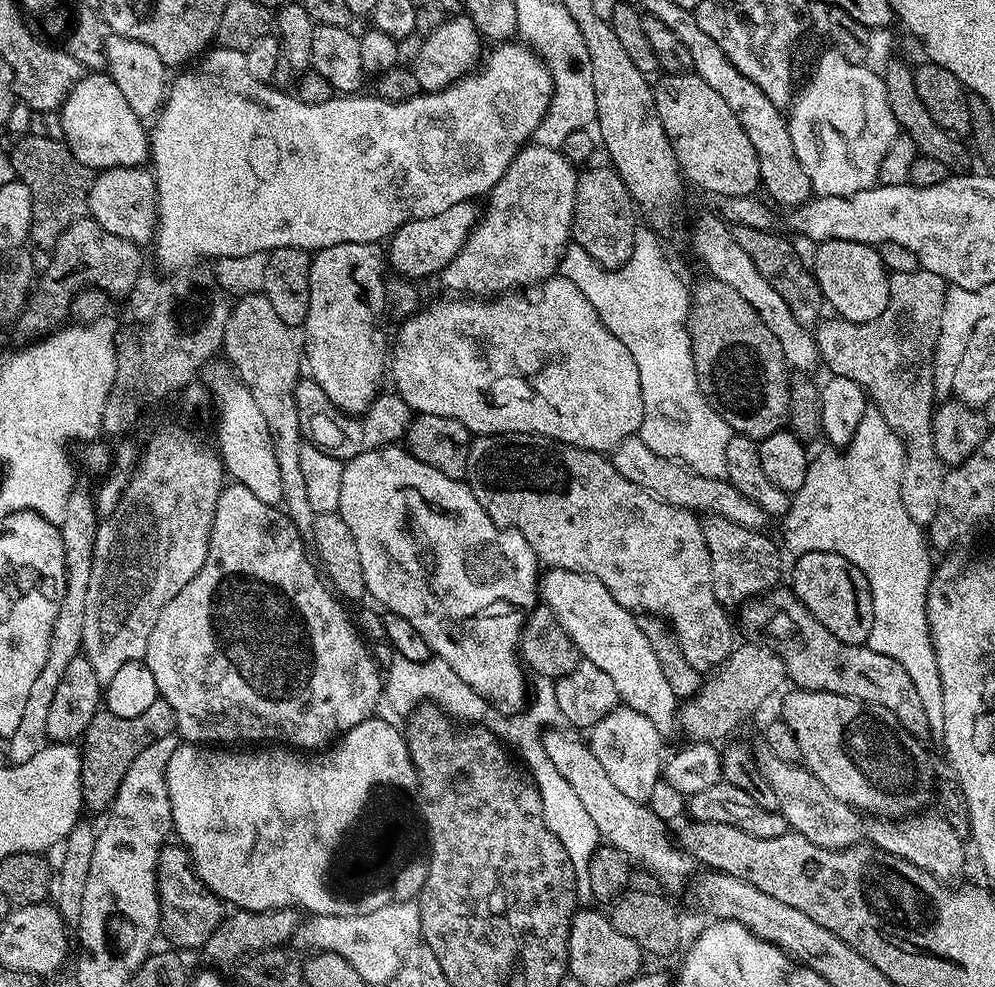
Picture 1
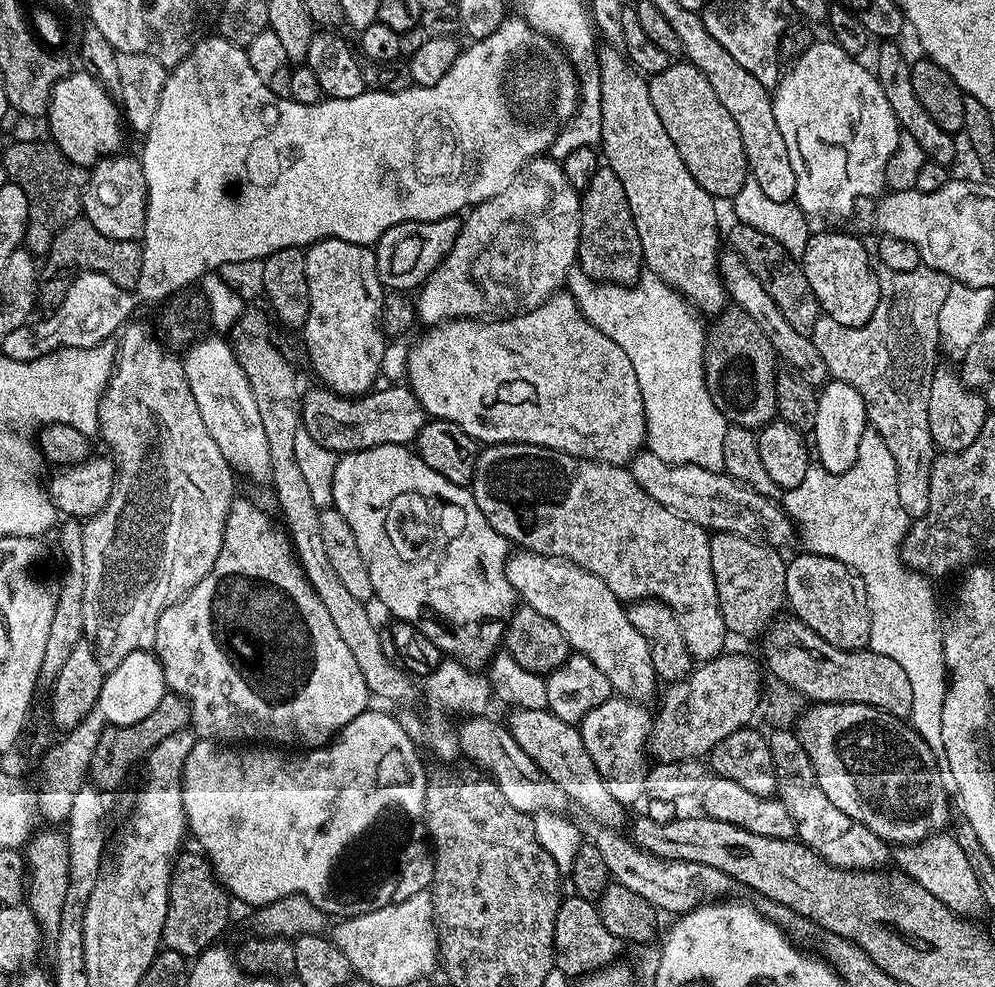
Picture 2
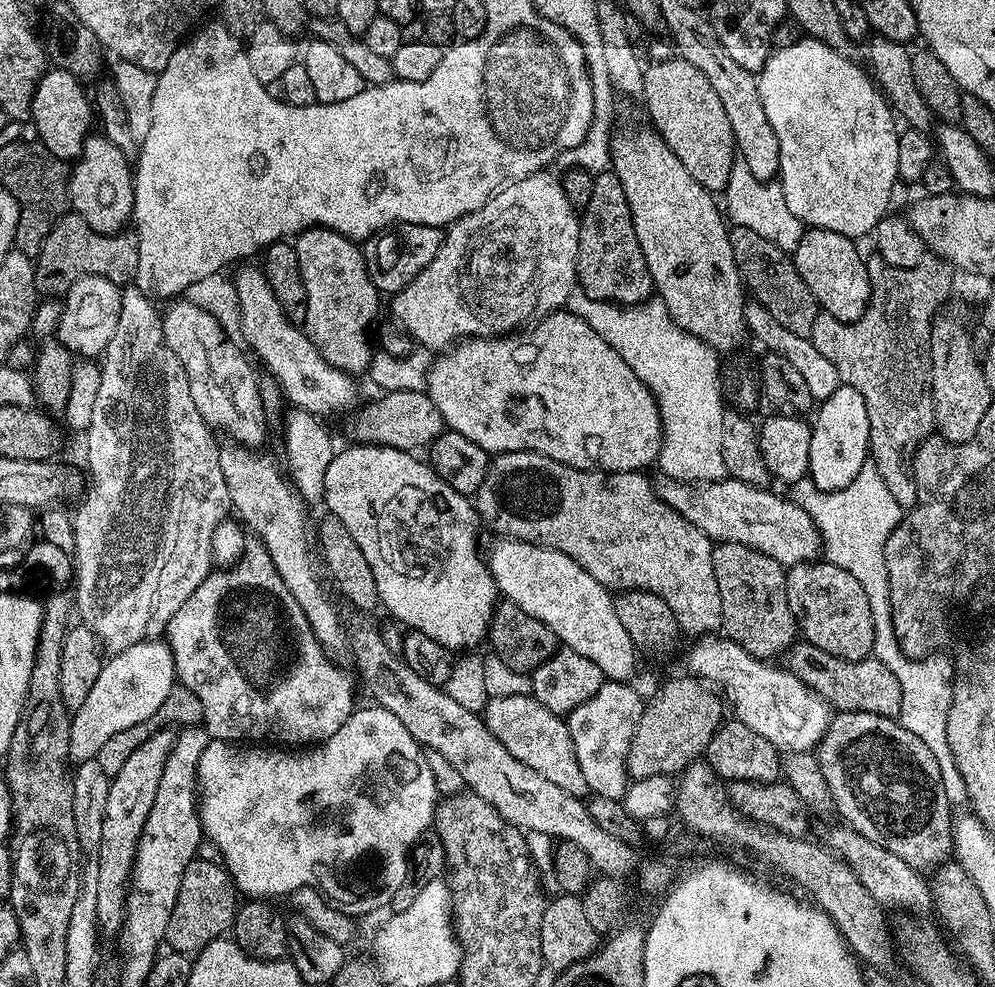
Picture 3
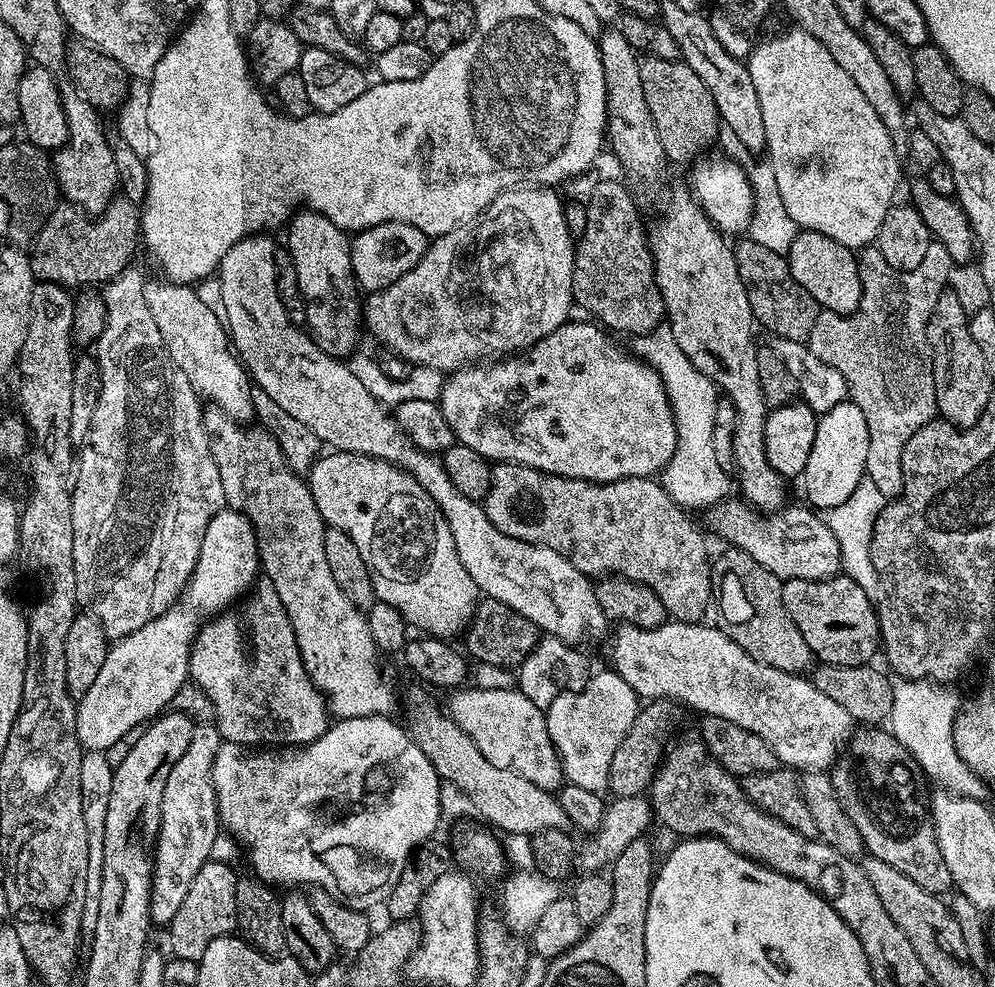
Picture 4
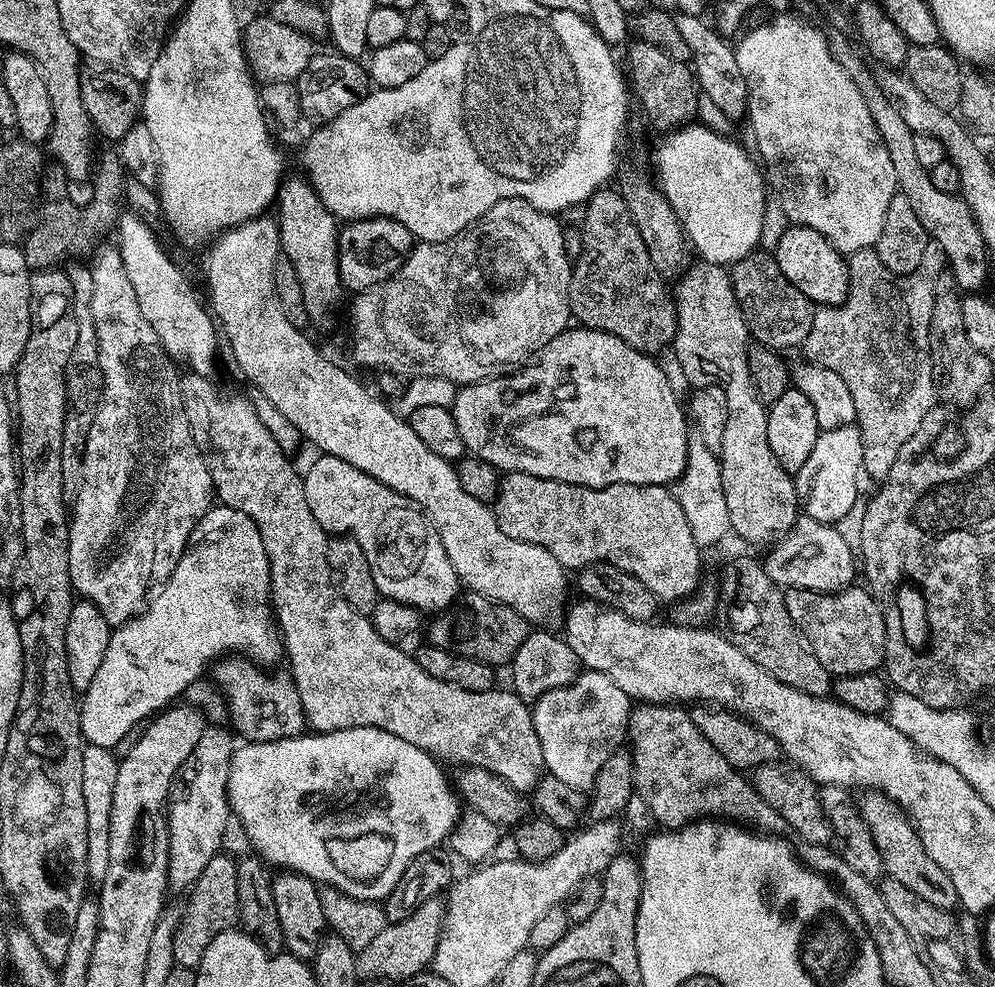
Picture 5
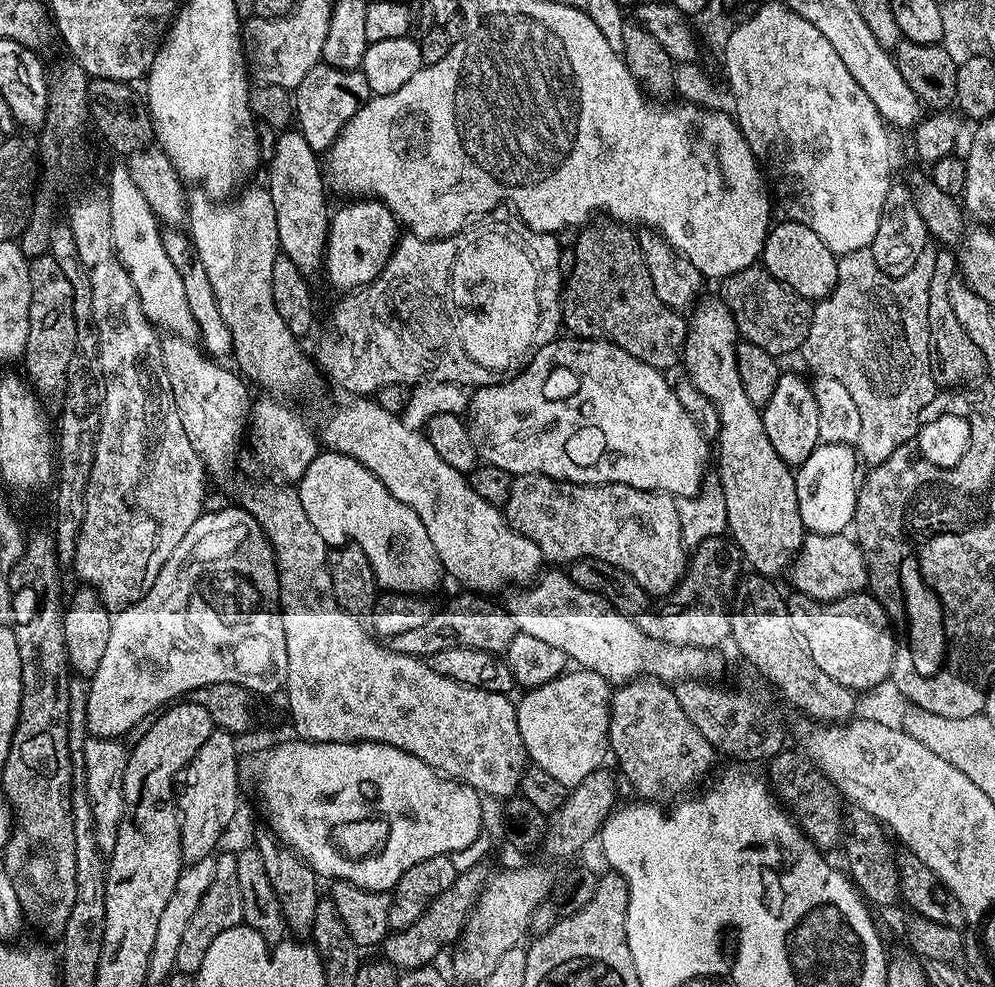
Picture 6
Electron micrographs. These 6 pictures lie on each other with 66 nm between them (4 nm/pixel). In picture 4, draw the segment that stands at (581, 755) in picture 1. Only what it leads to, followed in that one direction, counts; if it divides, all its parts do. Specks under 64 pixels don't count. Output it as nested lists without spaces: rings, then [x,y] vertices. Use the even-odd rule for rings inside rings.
[[[471,686],[465,690],[456,690],[451,693],[448,700],[447,711],[455,720],[458,727],[469,735],[486,759],[495,767],[508,768],[529,779],[534,786],[541,787],[546,792],[555,793],[565,783],[564,767],[560,765],[560,753],[556,751],[548,733],[548,718],[545,709],[534,706],[526,694],[522,694],[515,687],[508,689],[486,689]]]

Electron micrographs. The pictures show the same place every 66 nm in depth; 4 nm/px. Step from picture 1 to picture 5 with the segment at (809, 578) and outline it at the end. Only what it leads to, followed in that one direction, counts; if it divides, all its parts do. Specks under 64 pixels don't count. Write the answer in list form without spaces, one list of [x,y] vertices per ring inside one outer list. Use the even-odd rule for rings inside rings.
[[[849,586],[841,592],[811,592],[790,588],[784,592],[786,610],[790,618],[796,622],[813,654],[822,662],[822,666],[833,677],[861,676],[867,672],[875,673],[884,663],[884,643],[886,642],[886,626],[884,615],[880,609],[881,601],[875,600],[864,588]]]

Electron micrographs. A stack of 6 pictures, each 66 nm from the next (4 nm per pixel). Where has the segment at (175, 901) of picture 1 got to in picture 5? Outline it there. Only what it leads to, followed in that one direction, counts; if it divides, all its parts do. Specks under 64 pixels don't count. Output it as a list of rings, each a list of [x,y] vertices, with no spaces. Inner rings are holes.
[[[217,854],[210,858],[206,870],[187,895],[188,905],[183,905],[180,925],[174,934],[174,962],[178,968],[197,969],[206,954],[206,946],[218,938],[218,934],[233,931],[240,919],[238,910],[238,870],[233,857]]]

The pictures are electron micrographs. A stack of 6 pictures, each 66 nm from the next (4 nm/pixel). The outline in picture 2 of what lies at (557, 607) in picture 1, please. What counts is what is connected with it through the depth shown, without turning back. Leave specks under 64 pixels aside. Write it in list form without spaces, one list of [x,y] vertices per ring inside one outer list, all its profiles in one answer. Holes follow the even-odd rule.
[[[527,550],[517,553],[517,556],[516,553],[509,555],[508,564],[504,567],[510,586],[515,590],[517,597],[527,607],[538,610],[538,614],[550,618],[550,622],[554,622],[554,626],[558,626],[558,630],[562,630],[562,634],[568,639],[569,649],[590,658],[590,662],[594,662],[594,666],[598,666],[598,670],[602,670],[602,674],[610,678],[613,693],[637,702],[647,701],[647,696],[655,690],[656,684],[658,685],[656,671],[650,662],[648,640],[642,638],[638,630],[634,630],[634,626],[630,626],[625,605],[610,590],[610,586],[606,586],[602,578],[582,570],[582,566],[569,560],[543,556]]]

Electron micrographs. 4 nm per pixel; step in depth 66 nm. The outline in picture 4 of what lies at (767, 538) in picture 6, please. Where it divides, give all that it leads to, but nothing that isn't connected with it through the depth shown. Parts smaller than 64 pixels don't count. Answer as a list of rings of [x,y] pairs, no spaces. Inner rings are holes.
[[[687,191],[680,192],[668,204],[668,216],[660,216],[656,220],[656,225],[647,229],[648,247],[652,250],[652,261],[654,262],[654,270],[656,271],[656,285],[664,299],[664,310],[666,313],[666,324],[670,329],[670,335],[675,340],[676,345],[684,351],[686,358],[690,358],[690,362],[702,374],[706,374],[713,382],[716,383],[717,389],[722,390],[723,395],[731,400],[732,404],[737,410],[736,425],[732,432],[732,445],[730,447],[732,452],[732,460],[736,464],[736,476],[740,479],[739,495],[743,497],[747,503],[751,504],[753,508],[759,510],[764,514],[771,514],[779,512],[785,507],[784,501],[784,484],[786,484],[785,477],[780,476],[774,470],[774,466],[768,464],[766,458],[766,442],[764,441],[764,431],[766,430],[766,418],[770,411],[767,402],[762,398],[762,386],[758,382],[758,358],[756,357],[756,350],[758,341],[756,341],[756,332],[758,333],[758,325],[752,318],[752,311],[750,310],[750,298],[746,294],[746,286],[742,282],[742,274],[738,274],[738,266],[736,265],[735,251],[730,247],[725,237],[722,235],[719,228],[713,224],[712,219],[708,217],[696,203],[695,199]]]

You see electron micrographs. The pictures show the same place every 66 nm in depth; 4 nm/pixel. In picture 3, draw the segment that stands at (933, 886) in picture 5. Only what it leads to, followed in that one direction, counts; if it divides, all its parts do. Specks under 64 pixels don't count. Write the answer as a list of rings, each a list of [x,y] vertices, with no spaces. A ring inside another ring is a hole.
[[[836,712],[828,723],[826,734],[820,739],[814,755],[816,761],[820,763],[822,778],[826,778],[826,786],[830,788],[835,815],[840,815],[844,819],[841,821],[847,827],[862,834],[862,838],[870,838],[870,842],[878,842],[878,846],[882,846],[882,850],[890,850],[890,854],[898,854],[898,858],[902,858],[902,862],[906,862],[911,868],[917,870],[935,869],[947,861],[944,860],[947,856],[949,859],[952,852],[954,815],[952,816],[953,809],[946,798],[946,790],[942,790],[942,774],[938,770],[938,762],[934,762],[934,754],[930,754],[930,750],[926,750],[926,742],[922,742],[922,738],[914,738],[914,734],[910,734],[910,730],[902,727],[899,719],[878,714],[866,714],[865,712]]]

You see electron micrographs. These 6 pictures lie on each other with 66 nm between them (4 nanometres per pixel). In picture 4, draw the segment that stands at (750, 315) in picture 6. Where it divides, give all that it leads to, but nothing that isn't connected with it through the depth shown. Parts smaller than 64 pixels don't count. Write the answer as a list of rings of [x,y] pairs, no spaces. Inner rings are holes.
[[[749,238],[741,240],[744,241],[734,248],[736,265],[750,298],[753,320],[772,336],[807,341],[810,330],[814,330],[814,322],[822,311],[820,305],[814,302],[814,298],[810,298],[810,294],[806,294],[806,290],[802,290],[802,286],[798,286],[798,282],[794,282],[787,255],[774,253],[769,247],[759,245]]]

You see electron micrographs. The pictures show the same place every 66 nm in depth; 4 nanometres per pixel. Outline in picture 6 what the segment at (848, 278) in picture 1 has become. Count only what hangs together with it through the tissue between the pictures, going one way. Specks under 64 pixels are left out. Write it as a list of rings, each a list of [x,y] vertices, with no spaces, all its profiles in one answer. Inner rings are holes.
[[[781,220],[781,224],[773,223],[768,229],[768,236],[764,239],[762,266],[770,275],[807,300],[825,300],[838,282],[838,258],[830,246],[826,246],[826,242],[822,242],[822,238],[810,230],[810,226],[802,226],[802,222],[797,220]]]

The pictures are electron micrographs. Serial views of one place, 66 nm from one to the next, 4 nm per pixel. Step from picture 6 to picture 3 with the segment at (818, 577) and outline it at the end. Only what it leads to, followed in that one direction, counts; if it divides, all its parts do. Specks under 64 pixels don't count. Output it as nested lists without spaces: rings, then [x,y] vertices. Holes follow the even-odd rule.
[[[663,474],[657,475],[654,480],[654,487],[657,494],[686,522],[698,526],[702,534],[706,534],[709,540],[721,544],[738,542],[742,546],[750,546],[770,558],[774,562],[791,566],[793,564],[811,564],[821,555],[822,545],[820,543],[820,531],[814,526],[810,514],[802,510],[787,495],[775,496],[768,488],[756,488],[742,480],[725,478],[723,480],[709,480],[707,482],[689,482],[687,480],[675,480]]]

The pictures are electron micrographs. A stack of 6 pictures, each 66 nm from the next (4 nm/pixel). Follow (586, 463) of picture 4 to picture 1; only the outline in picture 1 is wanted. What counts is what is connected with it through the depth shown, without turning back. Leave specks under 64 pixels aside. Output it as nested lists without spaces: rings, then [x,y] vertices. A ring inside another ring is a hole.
[[[554,275],[549,280],[544,281],[535,289],[536,300],[531,300],[528,294],[504,294],[499,298],[448,298],[452,300],[436,300],[433,304],[425,303],[419,311],[413,313],[411,317],[404,320],[399,325],[400,333],[396,336],[396,345],[390,348],[390,380],[393,380],[395,391],[408,404],[413,413],[438,414],[442,418],[454,418],[462,422],[469,432],[476,436],[493,436],[494,434],[506,434],[507,432],[521,432],[531,436],[545,436],[548,440],[557,440],[560,444],[569,444],[575,448],[585,448],[591,452],[601,454],[611,454],[626,438],[637,435],[640,431],[640,423],[644,417],[644,407],[642,406],[642,386],[638,378],[638,366],[606,330],[602,318],[586,302],[582,290],[574,286],[562,275]]]

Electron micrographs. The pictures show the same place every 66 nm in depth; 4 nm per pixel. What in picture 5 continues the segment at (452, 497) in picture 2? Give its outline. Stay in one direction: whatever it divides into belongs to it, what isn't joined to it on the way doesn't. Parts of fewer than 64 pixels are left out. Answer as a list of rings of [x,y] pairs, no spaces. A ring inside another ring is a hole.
[[[327,454],[317,457],[309,466],[308,473],[305,471],[302,476],[310,514],[318,518],[318,526],[322,526],[325,532],[347,534],[358,542],[358,546],[362,546],[362,554],[366,554],[366,562],[370,562],[381,597],[409,604],[420,614],[439,614],[453,607],[461,595],[462,585],[454,566],[450,566],[450,558],[446,558],[440,536],[428,517],[407,496],[378,483],[370,474],[350,466],[350,462],[342,462],[342,458]]]

